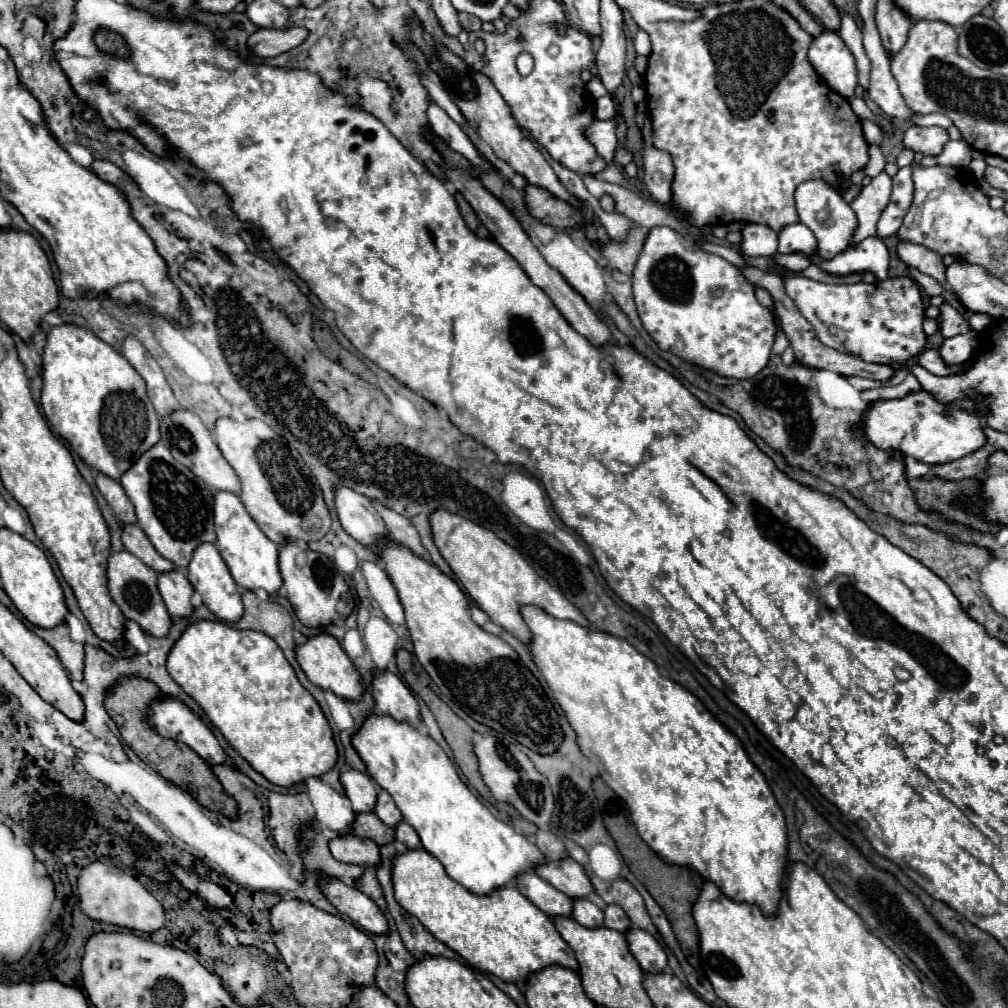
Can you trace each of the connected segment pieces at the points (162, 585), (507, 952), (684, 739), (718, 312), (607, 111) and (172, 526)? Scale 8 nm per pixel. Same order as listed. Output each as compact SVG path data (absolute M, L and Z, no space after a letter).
M181 569L161 573L159 575L159 591L161 591L161 597L173 617L183 619L193 613L191 597L195 591Z
M413 849L405 855L395 857L393 861L393 885L395 885L395 899L401 907L405 907L411 915L415 915L421 925L449 949L459 953L471 967L477 967L483 973L491 973L505 983L523 983L529 979L531 973L543 971L545 967L559 965L579 973L579 963L571 947L559 935L551 917L547 917L541 909L537 909L527 897L523 897L515 887L503 887L495 893L481 897L459 883L455 883L447 873L445 867L425 849Z
M523 607L521 609L525 623L529 625L531 633L533 633L533 643L529 647L529 651L533 653L535 665L539 667L541 675L545 677L547 685L551 687L559 707L565 711L567 721L571 723L571 727L575 729L577 737L579 737L579 747L583 751L585 757L593 759L591 763L599 769L601 779L627 803L629 811L631 811L631 819L641 835L641 839L665 861L671 865L679 865L679 867L691 867L695 873L699 873L703 879L713 881L721 893L725 897L729 897L731 901L737 903L751 903L757 905L761 909L761 913L765 917L775 917L777 915L777 907L781 901L781 879L783 873L787 869L787 827L785 827L785 815L781 811L781 807L777 805L771 787L767 785L763 773L751 763L751 759L747 757L741 741L727 729L723 727L711 713L709 709L693 695L689 693L685 687L681 687L679 683L663 677L655 663L651 659L647 659L645 655L641 655L633 645L629 645L625 639L601 633L597 629L589 629L589 627L581 627L573 621L559 621L549 617L545 611L541 611L539 607Z
M661 225L649 231L633 271L633 297L645 331L661 349L681 359L733 379L755 377L769 361L777 327L773 313L755 299L755 287L735 265L719 255L703 251L695 241L685 239L671 227Z
M609 95L601 97L595 101L595 113L597 113L597 119L611 119L615 115L615 103Z
M157 443L143 453L121 477L121 485L135 505L139 527L145 531L153 547L177 567L189 565L189 557L193 557L197 545L215 543L213 493L185 465L175 461L165 445Z

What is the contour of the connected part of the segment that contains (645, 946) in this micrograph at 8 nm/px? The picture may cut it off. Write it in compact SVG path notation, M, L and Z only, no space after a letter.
M631 929L627 943L645 973L663 973L667 969L667 955L663 947L643 929Z

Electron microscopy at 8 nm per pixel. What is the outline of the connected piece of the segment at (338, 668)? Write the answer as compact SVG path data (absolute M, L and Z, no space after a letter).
M321 633L313 639L307 639L307 643L297 645L297 661L301 665L301 669L305 671L305 675L309 677L309 681L323 689L323 691L331 691L341 699L349 699L349 701L359 701L365 693L365 685L361 681L359 671L355 669L355 665L351 663L351 659L347 657L347 653L343 651L343 647L339 645L339 641L327 633Z

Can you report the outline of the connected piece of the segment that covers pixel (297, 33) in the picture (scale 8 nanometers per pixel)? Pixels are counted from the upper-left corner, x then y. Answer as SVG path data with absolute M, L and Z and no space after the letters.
M305 27L259 29L249 37L249 47L259 57L277 57L301 45L307 37L309 37L309 31Z

